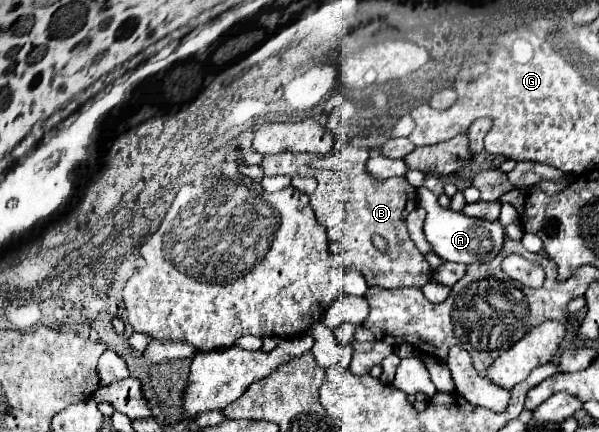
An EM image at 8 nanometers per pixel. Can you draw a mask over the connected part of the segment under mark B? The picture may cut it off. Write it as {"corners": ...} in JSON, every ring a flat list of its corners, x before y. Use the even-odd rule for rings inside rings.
{"corners":[[336,147,340,151,340,169,314,169,310,167,310,161,302,161,302,175,318,179,316,191,310,195,310,203,316,211,318,221,326,227,328,239,332,243,340,245,340,256,345,267,354,267,364,275,370,287,424,287,428,281,432,281,432,267,424,259,424,255,416,249,412,243,408,229,406,229,406,217,416,207,416,189,404,179,404,177,390,177,382,183,374,183,368,179,356,179,356,171,366,171,366,161,370,157,368,147],[380,235,386,239,388,247,386,251,380,251,374,247,372,239],[398,239,404,241,402,247,398,247]]}

